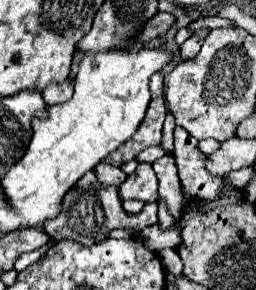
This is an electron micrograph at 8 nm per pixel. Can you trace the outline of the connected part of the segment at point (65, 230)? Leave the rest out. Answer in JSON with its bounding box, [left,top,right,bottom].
[43,170,157,244]

